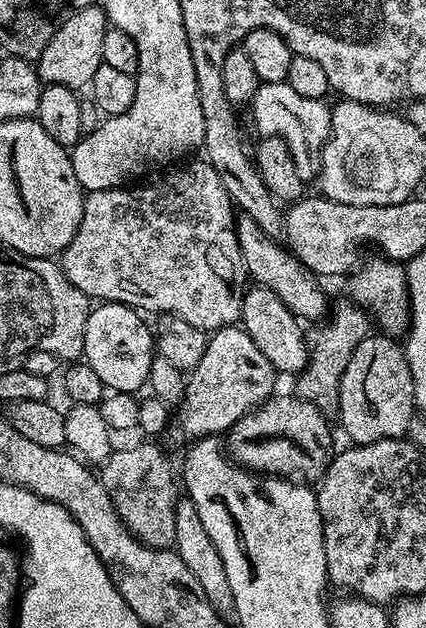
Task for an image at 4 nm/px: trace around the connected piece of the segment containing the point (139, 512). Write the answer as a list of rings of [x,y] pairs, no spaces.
[[[134,444],[119,452],[118,449],[111,451],[105,464],[101,465],[100,479],[108,490],[108,498],[112,498],[112,506],[116,506],[118,517],[141,544],[150,548],[174,548],[174,508],[180,499],[180,484],[175,469],[174,472],[170,469],[165,454],[156,445]]]

